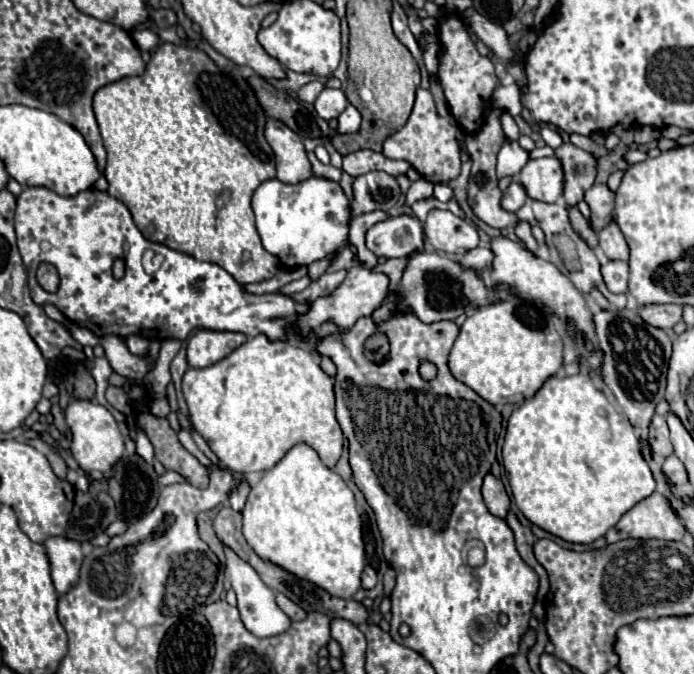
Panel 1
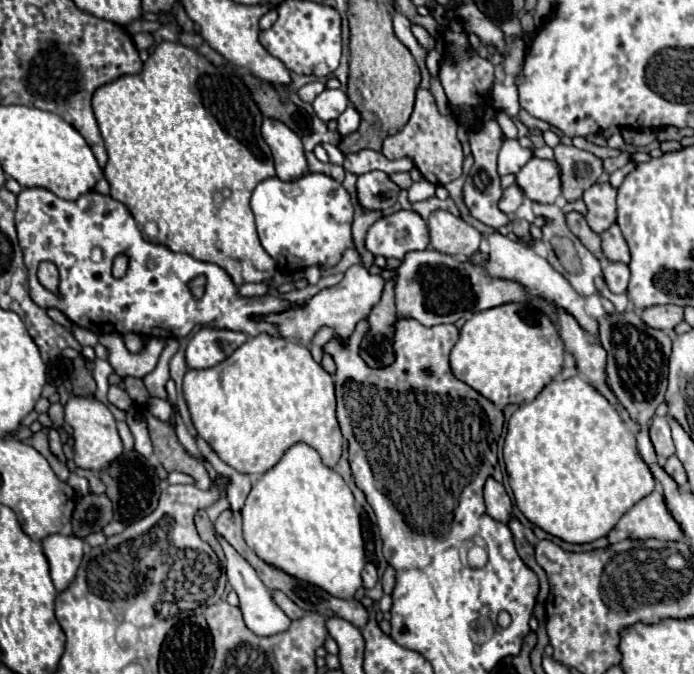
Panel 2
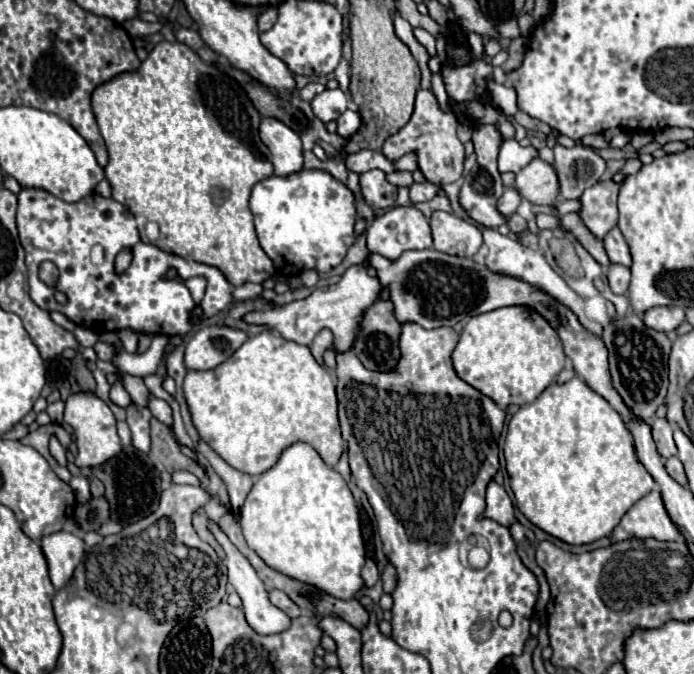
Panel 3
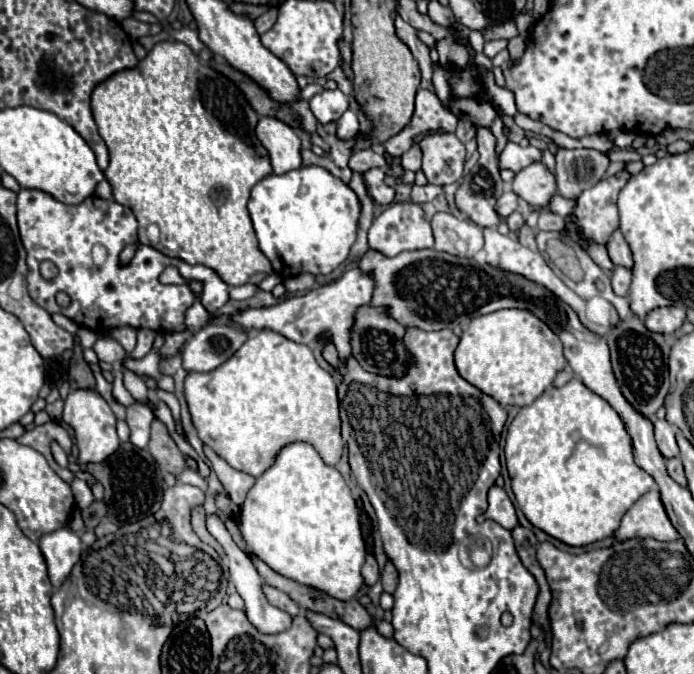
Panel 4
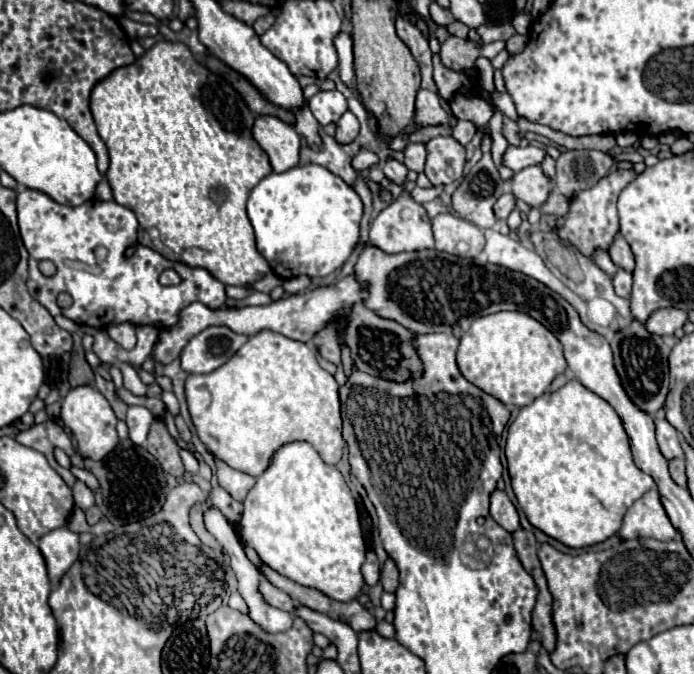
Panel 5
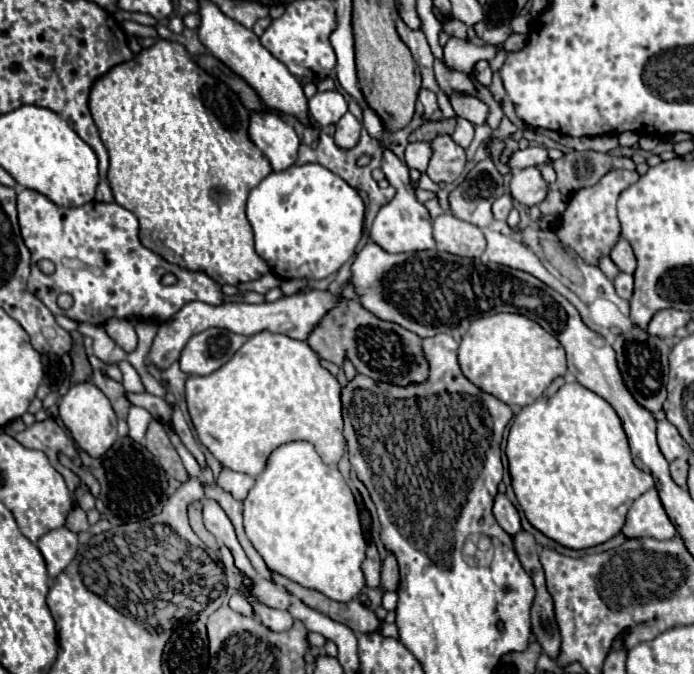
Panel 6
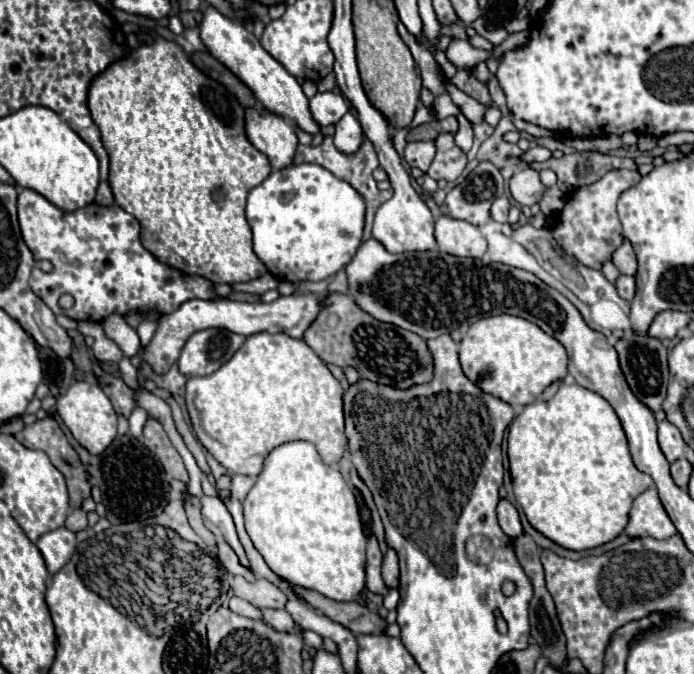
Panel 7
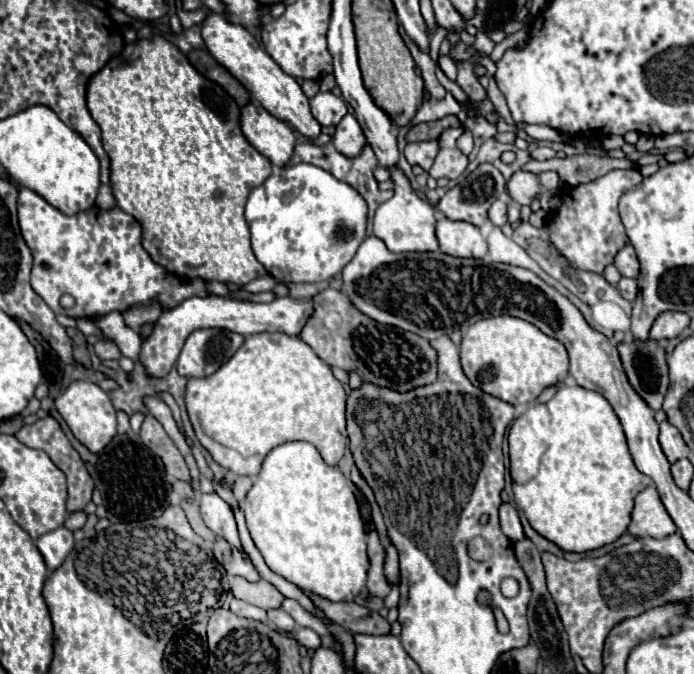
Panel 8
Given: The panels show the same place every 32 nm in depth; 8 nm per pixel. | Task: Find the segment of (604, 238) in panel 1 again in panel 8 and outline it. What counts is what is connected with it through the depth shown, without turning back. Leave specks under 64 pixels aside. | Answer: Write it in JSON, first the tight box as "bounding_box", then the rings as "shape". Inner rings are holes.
{"bounding_box":[614,244,640,278],"shape":[[[626,244],[626,248],[622,248],[618,254],[616,254],[616,260],[614,260],[614,266],[620,270],[622,276],[626,278],[638,278],[640,276],[640,262],[636,258],[636,252],[632,248],[632,244]]]}

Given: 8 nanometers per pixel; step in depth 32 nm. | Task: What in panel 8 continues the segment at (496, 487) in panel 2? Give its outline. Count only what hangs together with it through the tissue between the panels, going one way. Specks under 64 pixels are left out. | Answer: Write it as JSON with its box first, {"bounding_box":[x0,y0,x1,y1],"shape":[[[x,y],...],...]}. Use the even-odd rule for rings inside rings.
{"bounding_box":[500,504,524,540],"shape":[[[502,504],[500,506],[500,526],[502,526],[502,532],[512,540],[524,540],[524,530],[522,530],[522,524],[518,520],[518,512],[512,504]]]}

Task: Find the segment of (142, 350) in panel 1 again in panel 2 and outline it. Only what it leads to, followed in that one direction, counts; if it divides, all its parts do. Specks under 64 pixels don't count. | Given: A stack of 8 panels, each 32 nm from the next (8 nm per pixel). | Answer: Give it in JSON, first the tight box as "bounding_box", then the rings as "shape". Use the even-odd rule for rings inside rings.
{"bounding_box":[122,332,142,352],"shape":[[[126,332],[126,334],[122,334],[122,340],[124,340],[124,344],[130,352],[140,352],[142,350],[142,338],[138,334]]]}

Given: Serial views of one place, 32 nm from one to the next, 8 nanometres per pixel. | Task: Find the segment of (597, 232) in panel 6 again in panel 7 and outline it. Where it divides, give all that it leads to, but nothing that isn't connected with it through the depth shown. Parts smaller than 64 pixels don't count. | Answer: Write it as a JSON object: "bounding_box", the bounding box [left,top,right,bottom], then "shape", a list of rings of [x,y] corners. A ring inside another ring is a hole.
{"bounding_box":[550,170,642,270],"shape":[[[610,170],[598,182],[580,186],[574,192],[570,192],[564,208],[554,216],[554,224],[550,226],[554,240],[566,256],[572,256],[574,260],[578,260],[578,264],[596,270],[602,270],[604,260],[612,260],[612,252],[624,242],[616,202],[620,194],[632,188],[632,184],[638,184],[640,178],[642,176],[638,174],[638,170]]]}

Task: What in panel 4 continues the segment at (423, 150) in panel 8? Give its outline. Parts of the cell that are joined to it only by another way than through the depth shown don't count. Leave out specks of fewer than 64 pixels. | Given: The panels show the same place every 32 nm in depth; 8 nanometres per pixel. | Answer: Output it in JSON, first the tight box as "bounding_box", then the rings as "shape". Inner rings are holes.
{"bounding_box":[400,144,422,172],"shape":[[[414,144],[408,152],[402,154],[400,164],[402,164],[406,170],[412,170],[412,172],[422,170],[422,148],[420,148],[418,144]]]}

